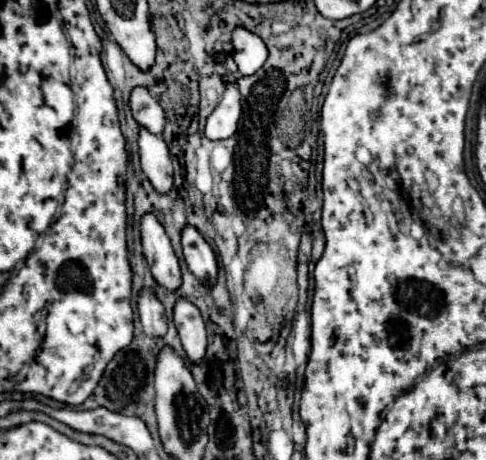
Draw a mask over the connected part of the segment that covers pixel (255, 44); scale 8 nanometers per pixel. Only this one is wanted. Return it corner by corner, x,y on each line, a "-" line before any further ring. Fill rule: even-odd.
232,32
232,44
236,48
234,58
238,64
238,72
242,76
254,74
264,66
268,58
268,48
258,36
254,36
252,32

